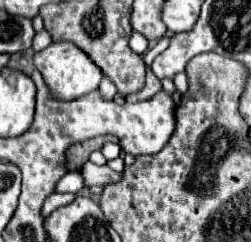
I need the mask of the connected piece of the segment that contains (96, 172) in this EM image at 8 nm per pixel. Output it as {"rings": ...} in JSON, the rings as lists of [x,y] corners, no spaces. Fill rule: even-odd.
{"rings":[[[90,161],[82,167],[82,173],[84,173],[84,183],[86,183],[86,187],[92,187],[92,185],[106,187],[106,185],[118,183],[118,181],[122,179],[122,173],[112,171],[108,165],[98,167],[98,165],[90,163]]]}

